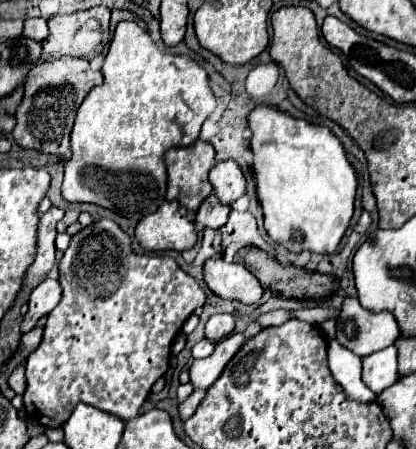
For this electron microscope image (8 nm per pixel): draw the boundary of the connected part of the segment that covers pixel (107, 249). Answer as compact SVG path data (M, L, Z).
M98 219L72 235L58 269L62 299L48 315L40 347L26 359L28 387L24 391L24 407L30 419L42 427L62 427L78 403L112 413L122 421L134 419L152 385L168 369L174 337L192 311L204 305L206 293L172 257L134 253L132 239L112 219Z

